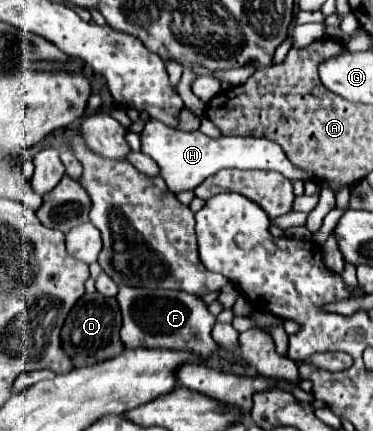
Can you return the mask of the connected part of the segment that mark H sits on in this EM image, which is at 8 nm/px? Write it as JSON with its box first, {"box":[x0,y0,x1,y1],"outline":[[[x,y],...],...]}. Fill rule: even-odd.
{"box":[140,121,310,195],"outline":[[[148,121],[140,133],[142,153],[156,161],[160,167],[160,177],[166,181],[168,189],[178,195],[182,191],[196,189],[206,177],[218,173],[226,167],[236,169],[262,169],[262,171],[278,171],[290,181],[308,181],[310,173],[294,167],[284,151],[266,137],[238,137],[238,135],[220,135],[216,139],[200,133],[200,131],[178,131],[168,129],[160,121]]]}

